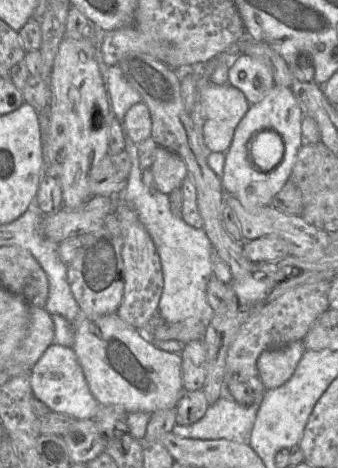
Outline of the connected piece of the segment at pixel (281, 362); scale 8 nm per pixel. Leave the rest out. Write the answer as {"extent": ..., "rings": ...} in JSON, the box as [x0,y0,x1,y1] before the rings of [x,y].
{"extent":[256,340,305,389],"rings":[[[299,340],[261,352],[256,365],[264,388],[275,389],[286,383],[305,351],[303,341]]]}

